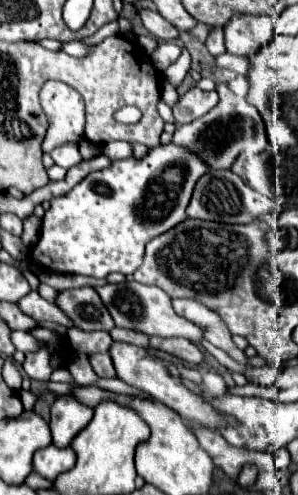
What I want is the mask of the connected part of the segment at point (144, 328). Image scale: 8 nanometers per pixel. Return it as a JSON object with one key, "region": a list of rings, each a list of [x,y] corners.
{"region":[[[128,280],[124,284],[106,284],[96,288],[102,302],[110,310],[114,322],[118,328],[128,328],[136,332],[144,332],[148,336],[160,336],[160,338],[186,338],[190,342],[200,344],[204,340],[204,328],[178,316],[170,304],[170,296],[166,296],[156,286],[142,286],[136,280]]]}

